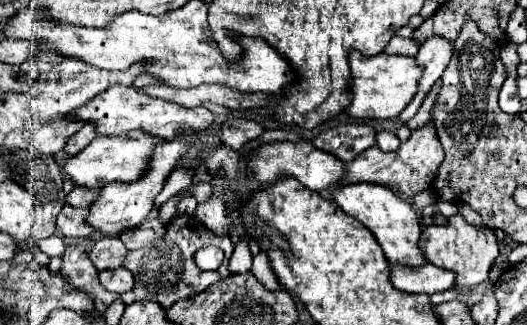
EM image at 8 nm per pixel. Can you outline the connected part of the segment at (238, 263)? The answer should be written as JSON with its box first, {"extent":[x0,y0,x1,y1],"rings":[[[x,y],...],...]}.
{"extent":[230,233,252,273],"rings":[[[244,233],[244,237],[240,239],[240,243],[236,245],[232,257],[230,257],[230,273],[246,273],[250,271],[252,265],[252,253],[248,249],[248,235]]]}

